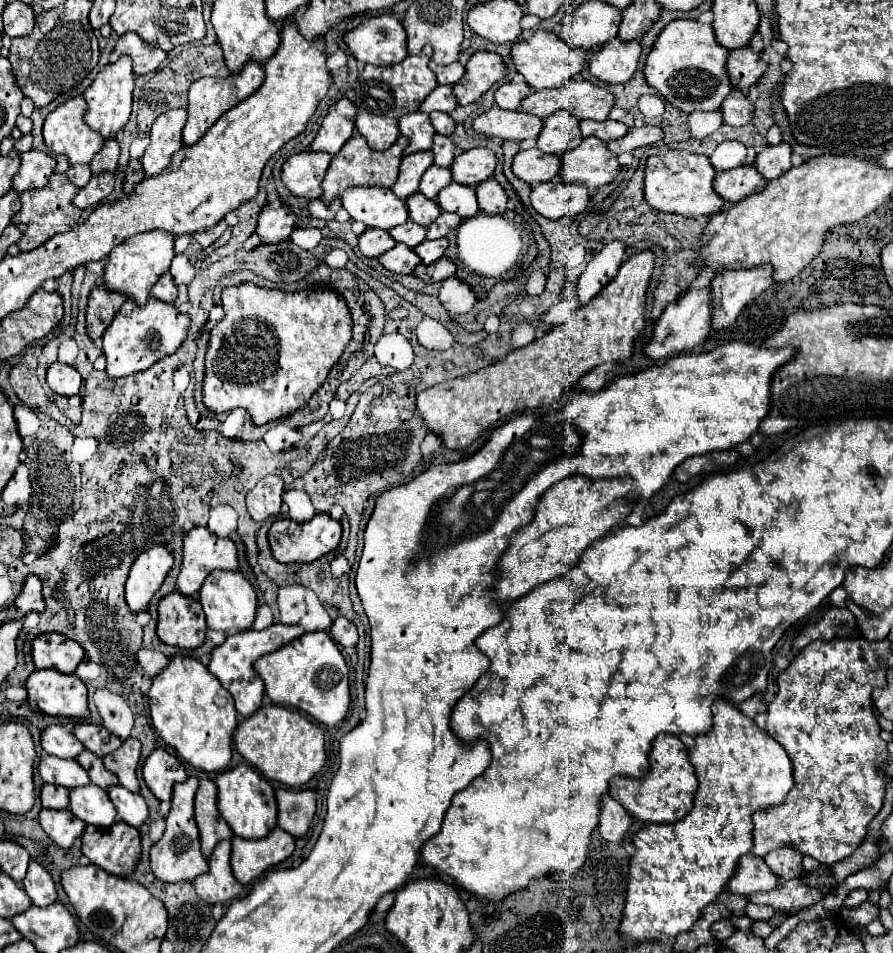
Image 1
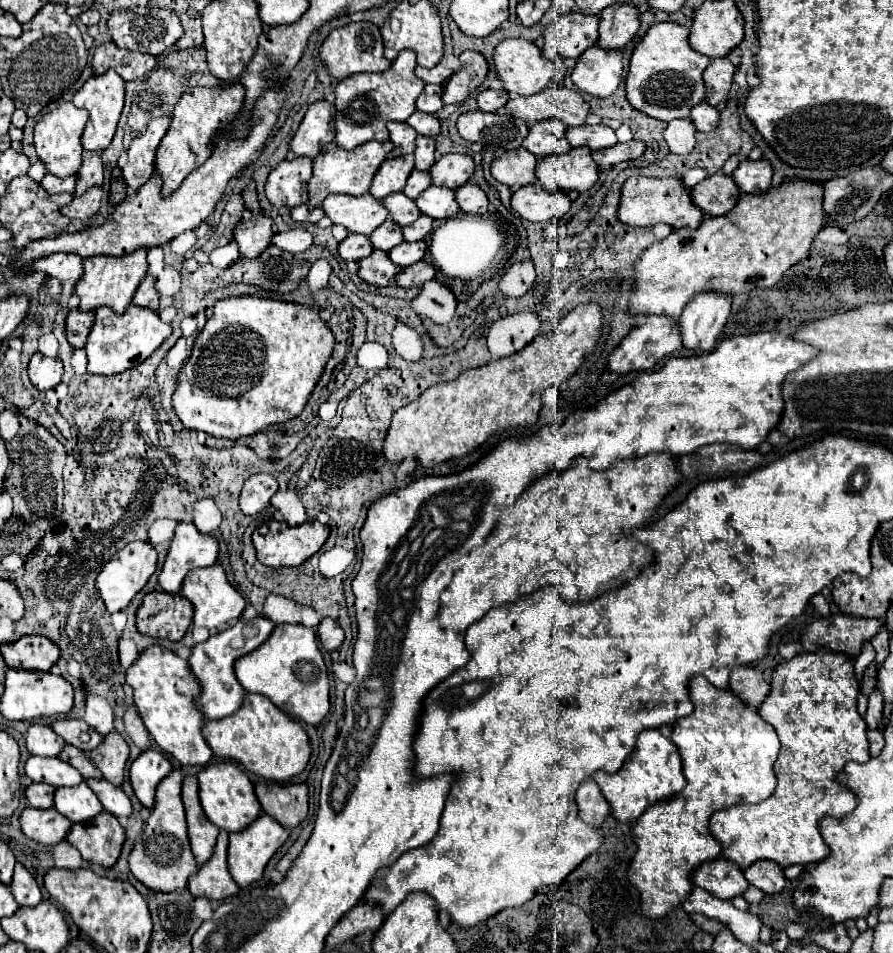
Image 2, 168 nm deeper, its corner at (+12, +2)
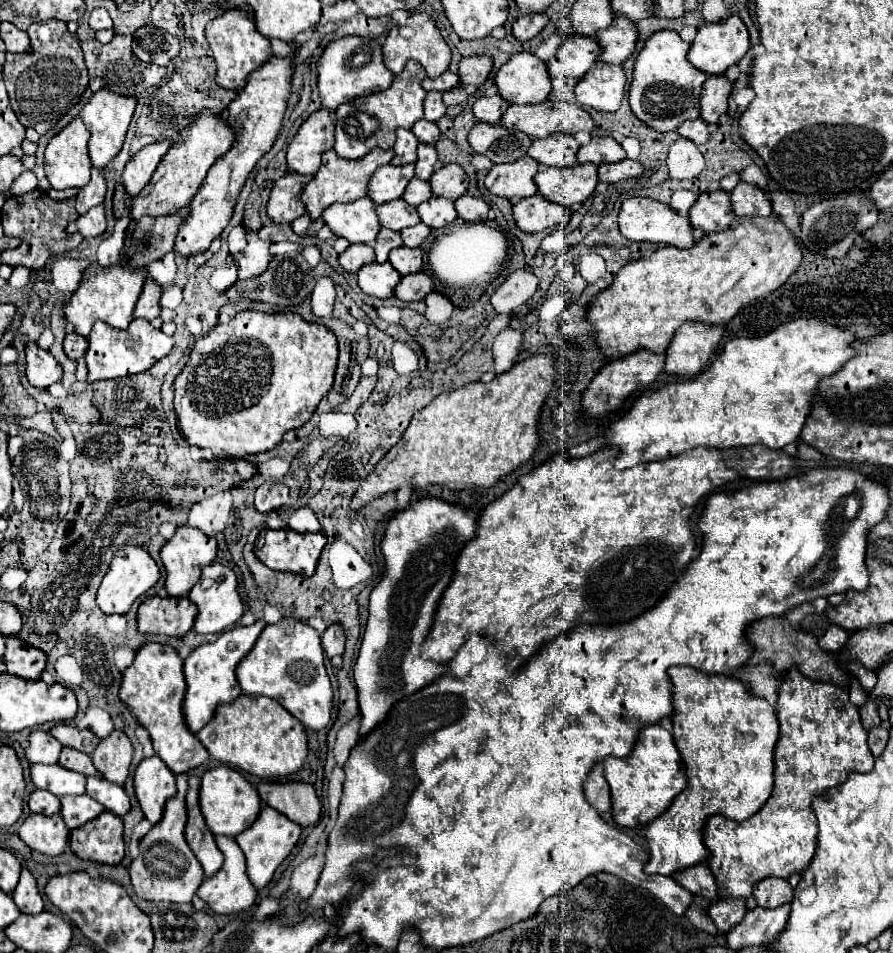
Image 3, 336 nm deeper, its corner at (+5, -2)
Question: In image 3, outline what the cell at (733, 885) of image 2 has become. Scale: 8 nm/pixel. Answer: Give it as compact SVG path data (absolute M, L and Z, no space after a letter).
M706 862L696 864L688 870L682 870L682 872L674 874L674 878L678 878L676 882L682 882L682 886L696 896L704 896L704 898L710 898L710 900L720 898L718 884L714 882L714 874L712 874L712 870Z

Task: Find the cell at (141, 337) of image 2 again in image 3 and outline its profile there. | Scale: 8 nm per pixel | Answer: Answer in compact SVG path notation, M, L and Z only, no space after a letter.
M134 318L126 330L114 330L104 322L96 322L88 336L88 350L86 350L86 364L88 364L88 380L110 380L122 378L130 374L140 374L154 366L160 358L164 358L174 346L174 338L164 334L160 328L154 328L144 318Z

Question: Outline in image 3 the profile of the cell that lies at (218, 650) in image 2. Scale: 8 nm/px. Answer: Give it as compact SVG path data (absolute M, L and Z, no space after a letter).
M258 620L252 626L236 626L234 630L220 634L216 642L198 646L184 660L184 674L186 674L186 684L188 684L186 698L184 698L184 718L186 718L188 728L194 734L202 730L214 718L214 712L220 706L220 702L234 702L234 698L242 694L234 670L238 662L254 648L256 638L260 638L264 628L266 628L264 620Z

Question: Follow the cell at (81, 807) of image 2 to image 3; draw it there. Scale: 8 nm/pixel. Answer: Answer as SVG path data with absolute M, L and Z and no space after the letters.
M88 794L82 796L62 796L62 818L70 830L94 820L98 814L104 812L104 806L90 798Z

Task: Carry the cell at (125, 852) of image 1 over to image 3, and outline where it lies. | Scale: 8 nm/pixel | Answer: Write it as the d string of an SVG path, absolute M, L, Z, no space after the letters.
M102 812L92 822L70 832L70 848L82 860L120 864L124 858L124 824L116 814Z

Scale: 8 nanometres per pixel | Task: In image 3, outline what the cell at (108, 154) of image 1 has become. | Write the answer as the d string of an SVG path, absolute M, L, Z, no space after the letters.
M92 166L92 178L90 182L80 188L78 196L76 196L76 210L78 214L86 214L92 206L98 206L104 202L104 194L106 194L106 180L100 168Z

